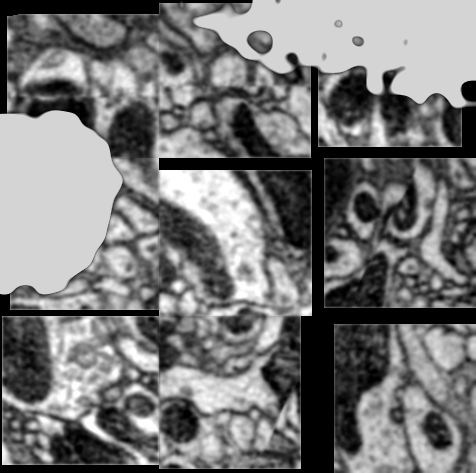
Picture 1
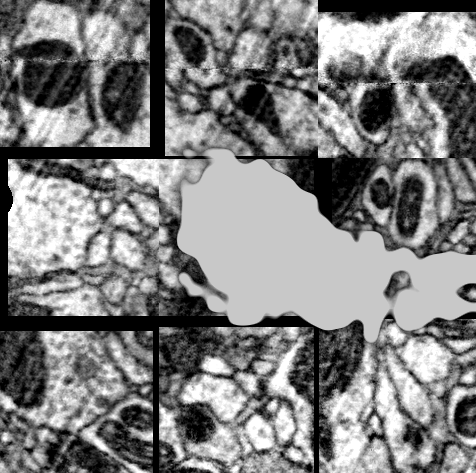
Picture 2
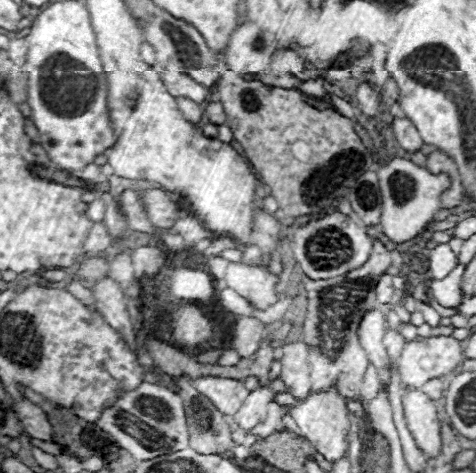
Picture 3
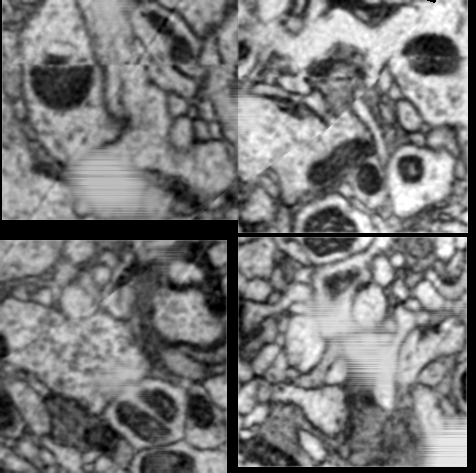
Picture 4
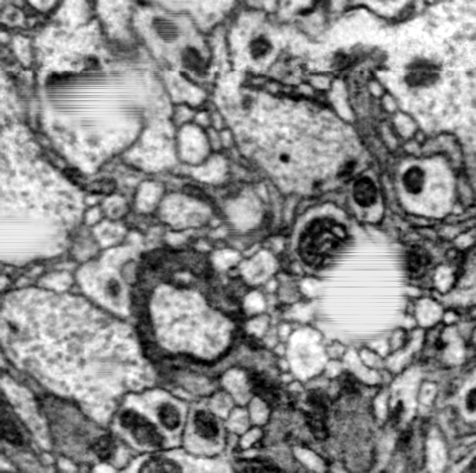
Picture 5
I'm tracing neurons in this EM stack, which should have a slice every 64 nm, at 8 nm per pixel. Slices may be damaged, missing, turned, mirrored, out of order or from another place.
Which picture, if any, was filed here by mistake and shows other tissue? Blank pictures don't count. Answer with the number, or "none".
none

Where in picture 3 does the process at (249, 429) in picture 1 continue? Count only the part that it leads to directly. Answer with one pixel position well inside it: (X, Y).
(255, 409)

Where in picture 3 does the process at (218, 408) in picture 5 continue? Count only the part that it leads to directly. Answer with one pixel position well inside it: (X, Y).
(227, 394)

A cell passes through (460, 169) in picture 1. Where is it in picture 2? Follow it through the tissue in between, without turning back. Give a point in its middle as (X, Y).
(463, 191)

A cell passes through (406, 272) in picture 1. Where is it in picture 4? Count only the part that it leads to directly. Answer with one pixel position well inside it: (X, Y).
(382, 272)

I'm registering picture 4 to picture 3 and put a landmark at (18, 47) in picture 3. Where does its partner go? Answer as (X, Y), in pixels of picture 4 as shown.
(8, 41)

